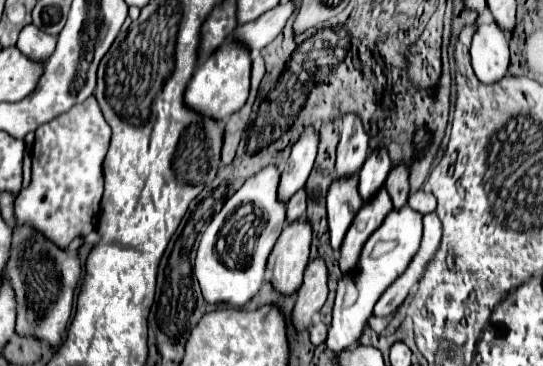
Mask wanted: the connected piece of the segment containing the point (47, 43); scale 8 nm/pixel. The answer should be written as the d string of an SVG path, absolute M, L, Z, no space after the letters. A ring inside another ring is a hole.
M27 24L19 34L17 48L33 60L47 60L53 54L53 36Z

